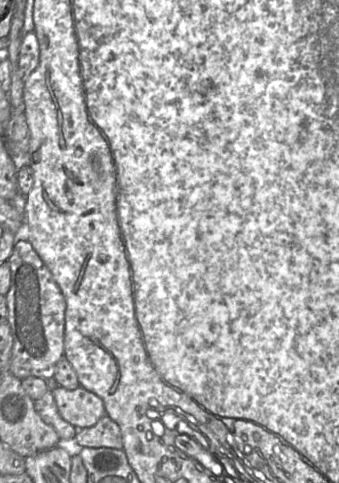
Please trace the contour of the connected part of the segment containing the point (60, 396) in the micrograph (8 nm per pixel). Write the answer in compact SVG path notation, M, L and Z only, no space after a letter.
M57 385L50 387L49 390L61 417L76 429L92 427L106 416L103 400L82 386L68 390Z

